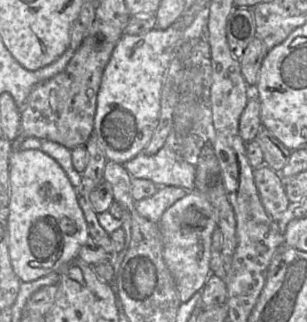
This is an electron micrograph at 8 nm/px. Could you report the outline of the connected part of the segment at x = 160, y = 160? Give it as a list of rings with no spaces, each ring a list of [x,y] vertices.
[[[174,131],[155,155],[148,156],[142,152],[123,166],[131,177],[150,180],[158,187],[177,186],[187,191],[195,190],[196,165],[191,165],[179,155]]]

